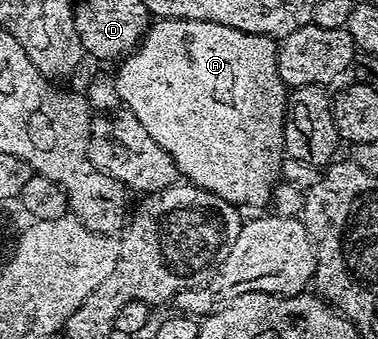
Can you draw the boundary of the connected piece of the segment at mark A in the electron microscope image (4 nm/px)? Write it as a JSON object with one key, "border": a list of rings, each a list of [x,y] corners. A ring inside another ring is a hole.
{"border":[[[160,20],[140,49],[119,63],[118,92],[126,98],[127,109],[162,144],[191,185],[209,190],[237,208],[268,206],[286,159],[286,87],[276,67],[277,53],[277,43],[261,34],[247,34],[217,22]]]}

